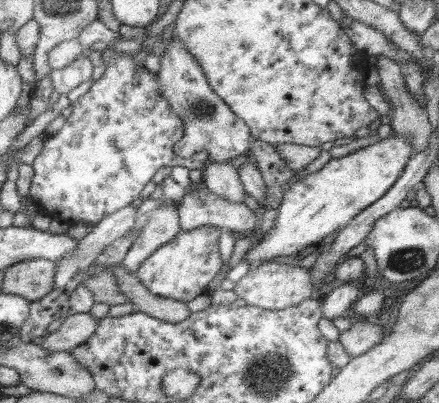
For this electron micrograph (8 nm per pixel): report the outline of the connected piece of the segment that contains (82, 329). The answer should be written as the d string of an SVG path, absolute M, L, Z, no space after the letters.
M90 313L71 314L50 332L42 345L51 351L72 351L92 338L100 326Z

